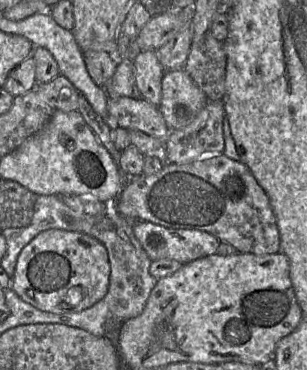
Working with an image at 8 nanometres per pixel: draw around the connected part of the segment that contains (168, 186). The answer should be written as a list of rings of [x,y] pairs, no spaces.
[[[224,154],[206,155],[187,164],[166,163],[155,174],[130,177],[123,183],[114,206],[130,221],[143,220],[172,229],[206,231],[221,242],[234,246],[240,253],[265,255],[280,251],[279,229],[267,194],[241,161],[232,160]]]

